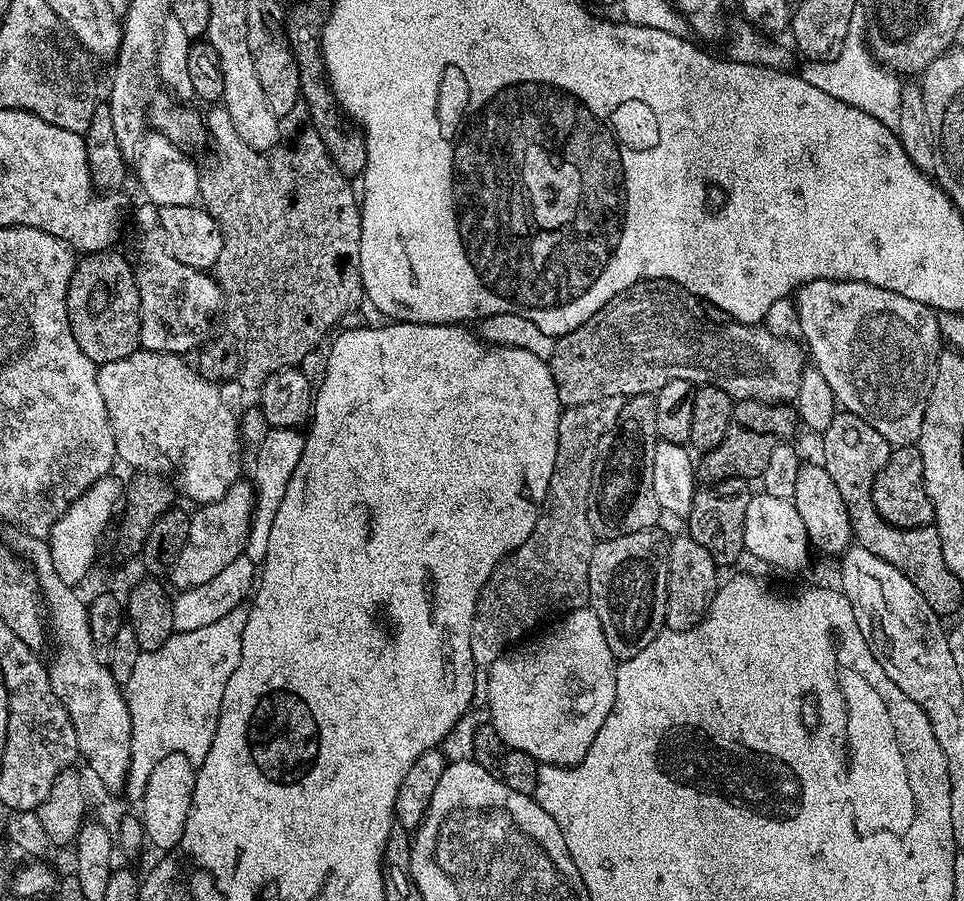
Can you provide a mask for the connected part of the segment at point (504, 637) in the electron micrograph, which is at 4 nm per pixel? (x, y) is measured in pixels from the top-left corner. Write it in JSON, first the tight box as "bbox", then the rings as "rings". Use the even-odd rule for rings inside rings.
{"bbox":[472,396,624,666],"rings":[[[615,396],[561,411],[554,474],[538,522],[530,538],[504,557],[480,587],[472,619],[473,665],[491,666],[510,646],[539,629],[543,620],[551,621],[588,604],[590,558],[598,543],[588,513],[590,486],[596,475],[596,449],[600,447],[601,436],[616,425],[623,405],[624,400]]]}

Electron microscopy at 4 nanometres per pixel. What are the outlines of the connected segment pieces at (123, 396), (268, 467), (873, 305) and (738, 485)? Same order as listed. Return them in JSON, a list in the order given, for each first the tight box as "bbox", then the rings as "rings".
[{"bbox":[96,350,241,505],"rings":[[[138,350],[126,358],[118,358],[118,362],[106,362],[99,365],[96,369],[98,374],[98,390],[102,390],[102,402],[106,402],[106,414],[110,418],[110,426],[114,430],[117,457],[121,461],[125,460],[130,467],[137,468],[135,471],[140,474],[151,473],[151,468],[165,468],[168,472],[177,472],[180,475],[181,490],[190,499],[196,500],[195,503],[197,505],[209,504],[218,498],[222,498],[222,494],[226,494],[226,490],[230,490],[230,486],[234,486],[241,479],[240,424],[236,421],[235,410],[224,401],[224,396],[220,393],[222,391],[221,385],[200,375],[193,365],[191,368],[184,360],[187,359],[181,358],[175,352],[146,352]]]},{"bbox":[244,426,306,562],"rings":[[[272,426],[267,431],[268,433],[260,440],[260,449],[256,452],[256,505],[252,511],[248,544],[244,548],[244,555],[255,562],[263,562],[266,558],[266,546],[270,546],[270,529],[274,526],[275,516],[278,515],[278,506],[282,506],[282,498],[286,498],[286,486],[290,486],[294,466],[298,466],[298,458],[302,458],[306,439],[300,428]]]},{"bbox":[794,280,942,444],"rings":[[[812,280],[795,293],[794,303],[807,355],[832,389],[837,405],[874,426],[888,444],[916,444],[942,351],[937,313],[914,298],[902,298],[894,290],[882,290],[861,280]]]},{"bbox":[686,476,754,566],"rings":[[[735,476],[701,487],[692,499],[690,514],[686,517],[687,535],[692,536],[694,542],[698,542],[698,546],[706,546],[706,550],[710,550],[710,558],[714,558],[714,562],[718,566],[732,564],[739,556],[745,555],[746,506],[754,492],[752,487],[753,485],[749,481]]]}]

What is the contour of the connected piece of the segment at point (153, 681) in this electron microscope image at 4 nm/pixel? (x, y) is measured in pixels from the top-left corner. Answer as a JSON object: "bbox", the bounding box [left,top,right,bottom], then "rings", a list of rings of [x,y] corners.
{"bbox":[122,611,244,802],"rings":[[[237,611],[226,614],[210,626],[186,633],[175,631],[158,650],[141,652],[138,663],[130,673],[130,682],[122,686],[130,710],[130,766],[123,791],[136,802],[143,801],[146,778],[150,770],[166,758],[166,754],[182,754],[190,762],[200,765],[210,754],[210,742],[218,730],[222,694],[230,674],[238,670],[242,658],[242,630],[244,616]]]}

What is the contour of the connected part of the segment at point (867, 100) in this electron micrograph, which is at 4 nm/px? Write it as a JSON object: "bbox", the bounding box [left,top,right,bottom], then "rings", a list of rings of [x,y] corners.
{"bbox":[799,7,901,126],"rings":[[[856,7],[850,18],[850,32],[842,46],[842,54],[833,60],[808,60],[804,69],[799,69],[799,76],[806,82],[818,80],[818,90],[846,102],[884,124],[896,126],[899,122],[901,85],[896,84],[897,77],[889,69],[876,61],[866,43],[866,14],[863,8]]]}

